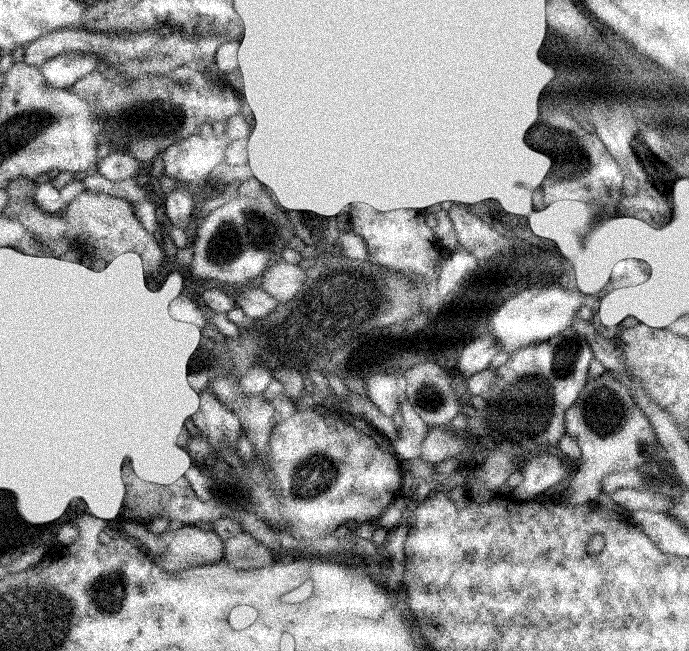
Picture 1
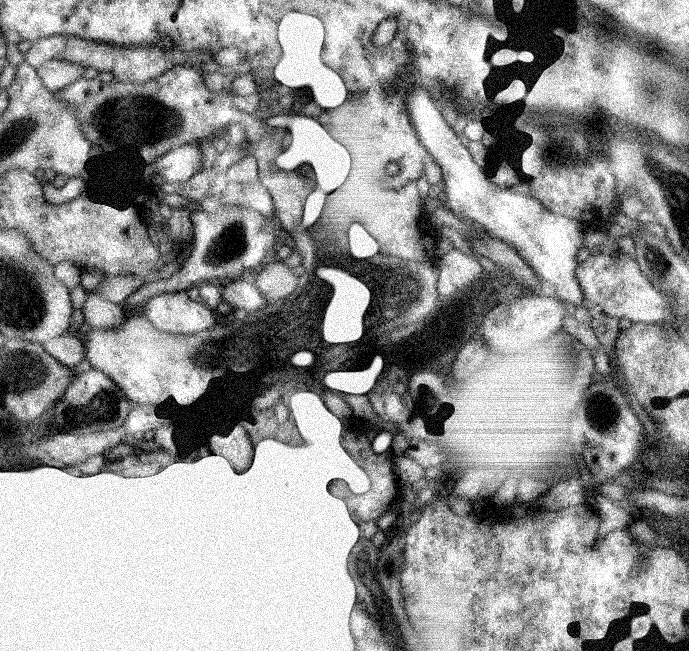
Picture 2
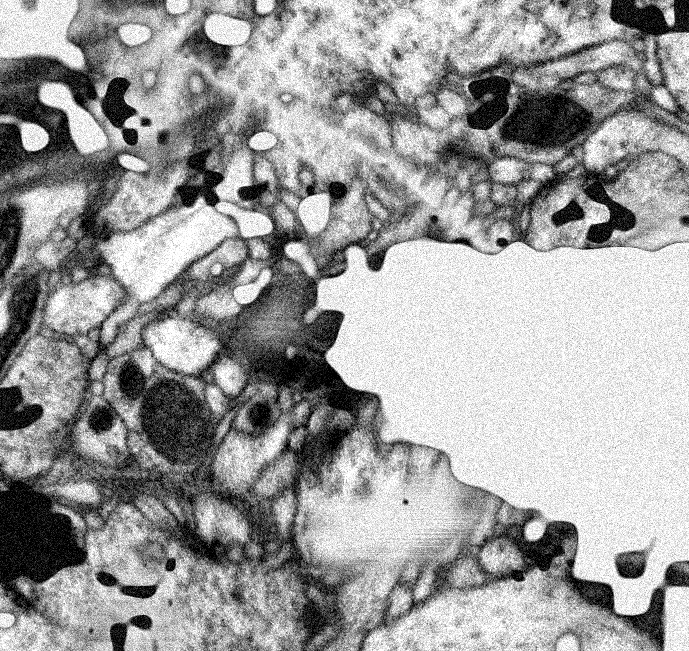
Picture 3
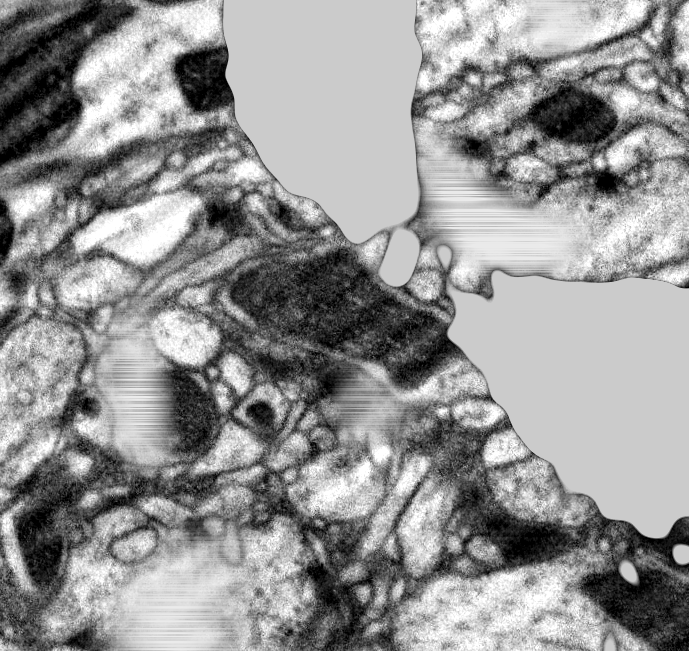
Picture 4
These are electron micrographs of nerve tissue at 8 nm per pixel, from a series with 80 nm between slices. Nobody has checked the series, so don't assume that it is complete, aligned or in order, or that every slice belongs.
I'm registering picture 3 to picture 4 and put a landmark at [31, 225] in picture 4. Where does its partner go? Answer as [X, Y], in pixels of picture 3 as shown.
[35, 244]

